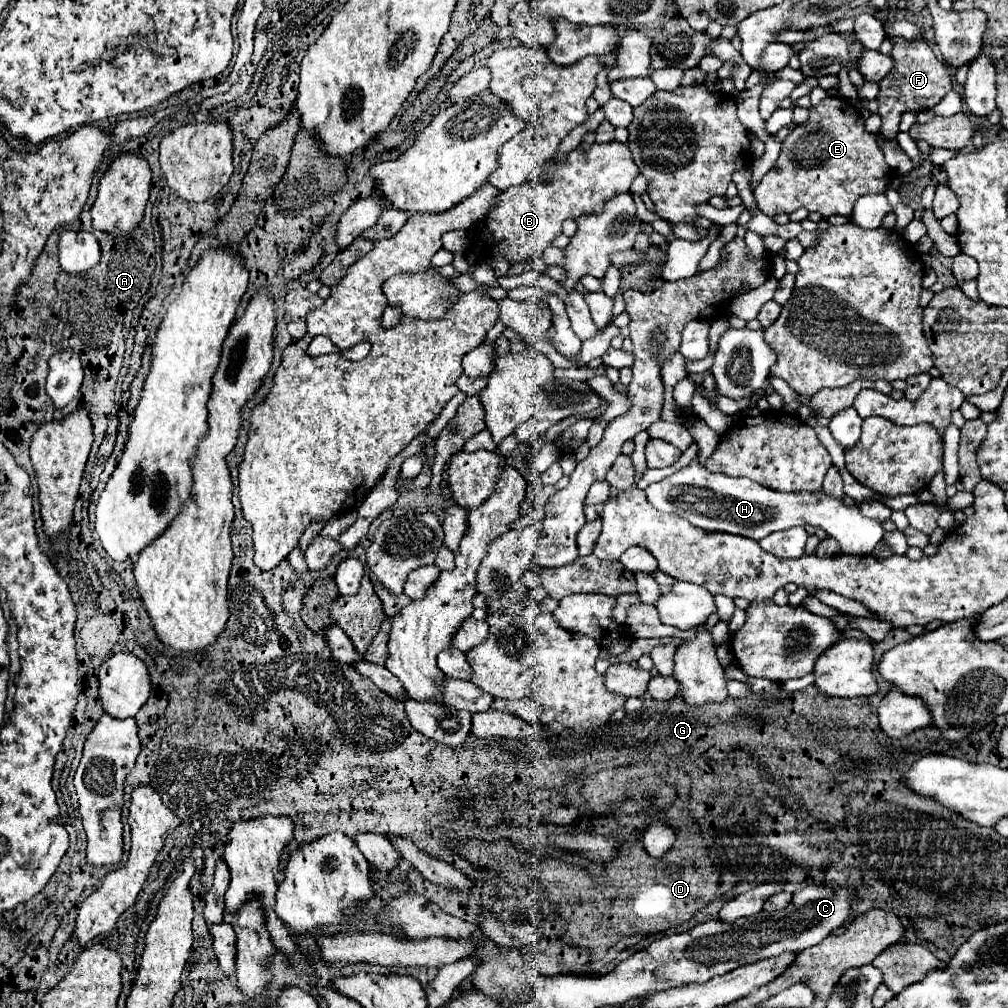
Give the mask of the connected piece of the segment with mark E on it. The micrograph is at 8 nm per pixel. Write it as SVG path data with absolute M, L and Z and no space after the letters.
M831 97L831 99L823 99L819 103L819 107L811 107L809 119L805 123L797 125L787 135L775 167L763 177L763 181L755 189L755 201L757 201L757 207L769 217L773 217L777 211L793 213L799 207L805 207L807 211L817 211L825 219L831 215L849 217L855 201L861 195L881 193L881 191L885 191L885 185L889 181L891 181L891 169L885 163L883 151L879 149L875 135L865 131L863 119L851 103L847 103L839 97L835 97L835 99Z

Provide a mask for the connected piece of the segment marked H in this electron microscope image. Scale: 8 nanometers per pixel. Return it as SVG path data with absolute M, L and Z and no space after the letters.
M699 455L693 457L693 461L683 467L681 471L673 473L671 477L665 477L661 483L651 483L645 489L647 501L665 513L673 513L679 517L685 517L691 525L707 529L707 531L723 531L723 533L731 533L731 535L741 535L741 537L749 537L749 539L763 539L773 531L783 531L795 525L813 525L813 527L823 527L833 539L837 539L841 553L847 555L869 555L873 551L873 547L883 539L885 529L883 529L883 521L879 519L869 519L865 517L857 505L847 507L841 499L829 495L827 491L819 489L819 491L799 491L799 493L785 493L785 491L775 491L775 489L767 489L751 479L735 479L735 477L727 477L723 473L711 473L705 467L701 467L699 463Z

